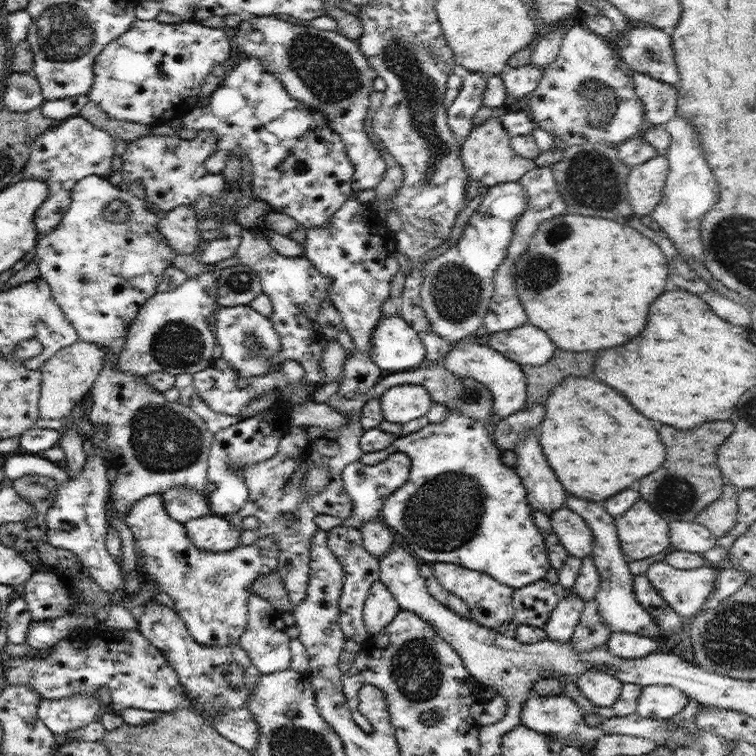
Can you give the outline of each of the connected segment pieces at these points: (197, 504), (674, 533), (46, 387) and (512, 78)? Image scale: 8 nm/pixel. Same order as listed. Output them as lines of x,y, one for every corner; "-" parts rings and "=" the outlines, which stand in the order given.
181,488
168,490
161,494
166,512
182,524
190,519
212,514
207,493
=
669,522
671,550
688,551
698,554
707,553
717,541
716,536
706,526
692,522
=
78,341
66,346
46,360
39,369
41,373
41,393
39,398
40,419
59,419
65,421
71,415
74,406
91,390
103,368
105,353
97,345
=
531,62
515,68
507,67
501,72
500,76
504,87
506,87
506,92
520,98
536,89
542,74
543,70

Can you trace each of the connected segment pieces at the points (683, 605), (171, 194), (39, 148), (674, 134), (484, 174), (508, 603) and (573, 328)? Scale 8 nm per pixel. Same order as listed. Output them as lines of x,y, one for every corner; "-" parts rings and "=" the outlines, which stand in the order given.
664,560
655,562
647,569
646,576
652,583
652,586
658,591
658,594
669,604
670,608
686,618
686,624
690,624
696,615
698,615
703,606
712,601
714,592
714,583
720,568
704,564
700,568
692,570
682,570
670,566
=
198,130
193,140
183,140
177,136
155,136
149,133
134,140
121,156
122,180
127,183
140,182
146,191
145,199
159,206
162,211
170,211
182,205
194,205
198,197
208,195
218,203
226,197
228,187
221,174
210,174
206,170
206,159
214,153
217,139
212,130
=
79,114
57,122
34,142
26,168
20,177
42,177
48,186
48,198
34,214
34,224
38,233
48,233
54,227
58,227
60,219
70,207
72,189
76,182
90,175
105,177
114,174
112,158
115,142
108,131
=
677,115
665,124
665,128
671,139
670,147
665,154
668,159
669,173
666,177
662,200
650,215
664,228
664,232
668,234
668,238
674,242
674,246
680,250
682,256
704,258
704,248
702,248
704,242
700,242
702,236
698,232
700,232
702,218
718,202
718,182
706,164
706,158
700,148
698,132
694,130
691,122
686,121
686,117
=
490,117
484,123
474,126
461,146
461,159
470,180
478,180
488,188
506,182
517,182
520,177
536,167
534,160
524,158
512,149
510,136
504,129
500,117
=
435,562
433,565
434,578
450,593
460,597
470,608
471,618
479,626
489,629
507,626
514,617
512,602
514,589
506,586
489,574
470,570
448,562
=
558,214
545,220
538,226
538,230
534,232
530,244
528,244
528,250
518,260
516,260
516,291
518,291
518,297
520,297
520,303
526,311
528,320
546,330
548,336
556,342
558,348
564,348
564,350
576,350
576,352
584,352
584,350
602,350
602,348
612,348
612,346
618,346
618,344
624,344
628,340
632,340
646,324
646,318
648,318
648,312
650,312
650,304
658,298
658,294
664,292
664,286
666,286
666,276
668,276
668,268
666,268
666,258
662,254
662,250
652,242
648,240
644,234
640,234
638,230
630,228
630,226
622,226
618,222
612,222
612,220
606,220
606,218
588,218
588,216
580,216
580,214

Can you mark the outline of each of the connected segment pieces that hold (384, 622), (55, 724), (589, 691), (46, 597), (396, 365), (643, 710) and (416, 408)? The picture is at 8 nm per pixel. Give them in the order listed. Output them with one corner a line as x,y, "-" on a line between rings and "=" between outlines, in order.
378,579
372,584
363,608
366,630
370,635
382,632
390,622
394,621
400,610
400,605
394,600
390,590
=
78,694
62,700
41,700
38,716
54,734
68,734
96,720
100,700
96,696
=
592,669
575,676
580,692
598,707
611,707
620,696
623,682
615,675
=
34,573
24,583
24,600
33,621
50,621
72,612
75,601
57,574
=
382,315
370,338
370,361
390,372
414,370
426,362
418,333
399,315
=
648,685
642,687
637,713
644,718
671,719
684,710
689,696
675,686
=
412,384
394,386
380,400
384,419
401,425
427,415
434,404
428,391

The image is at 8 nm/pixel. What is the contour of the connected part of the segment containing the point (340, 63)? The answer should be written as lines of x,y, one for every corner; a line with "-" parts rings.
277,15
244,16
234,29
237,50
246,54
246,58
262,60
264,70
274,74
294,100
326,116
330,128
344,142
348,158
354,165
352,189
359,191
376,187
382,181
387,166
380,150
364,130
364,125
369,96
374,91
372,83
377,74
362,55
358,42
341,32
288,22

